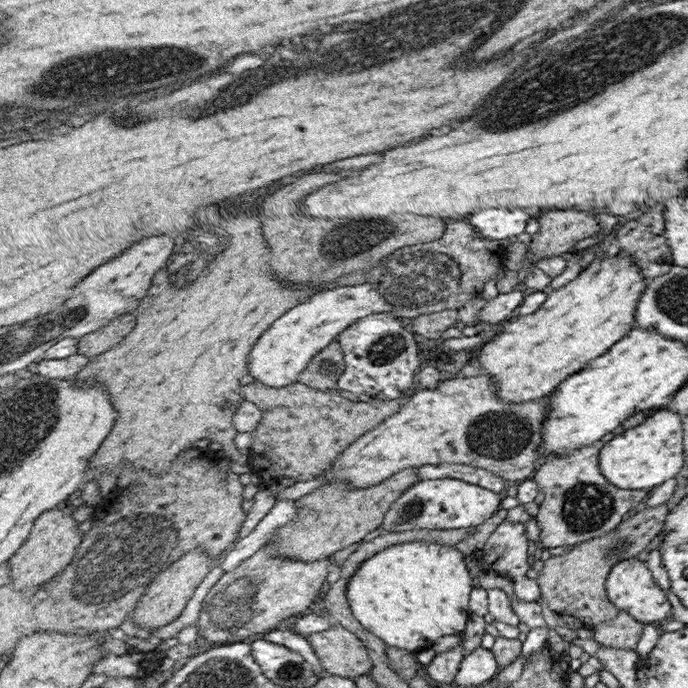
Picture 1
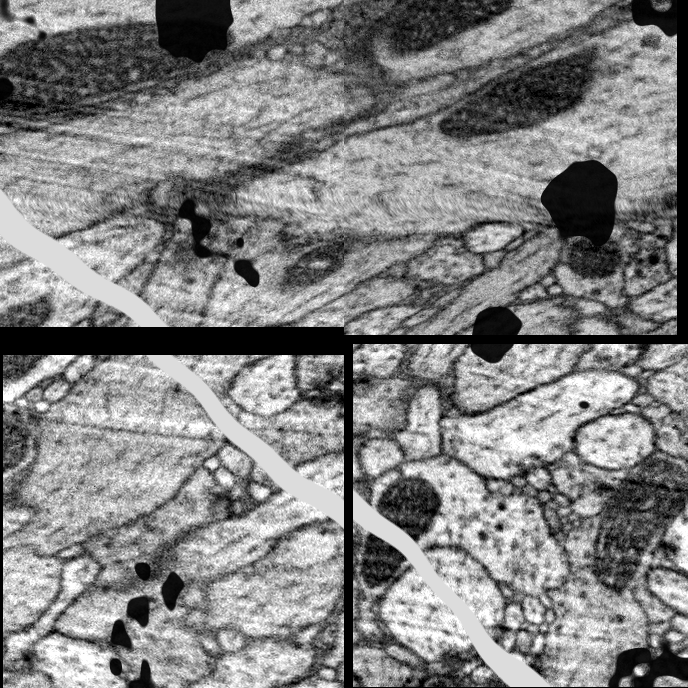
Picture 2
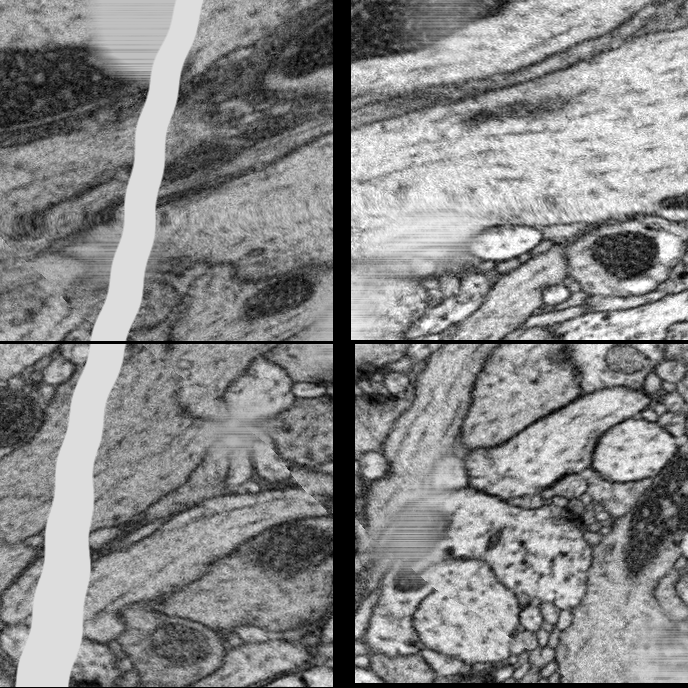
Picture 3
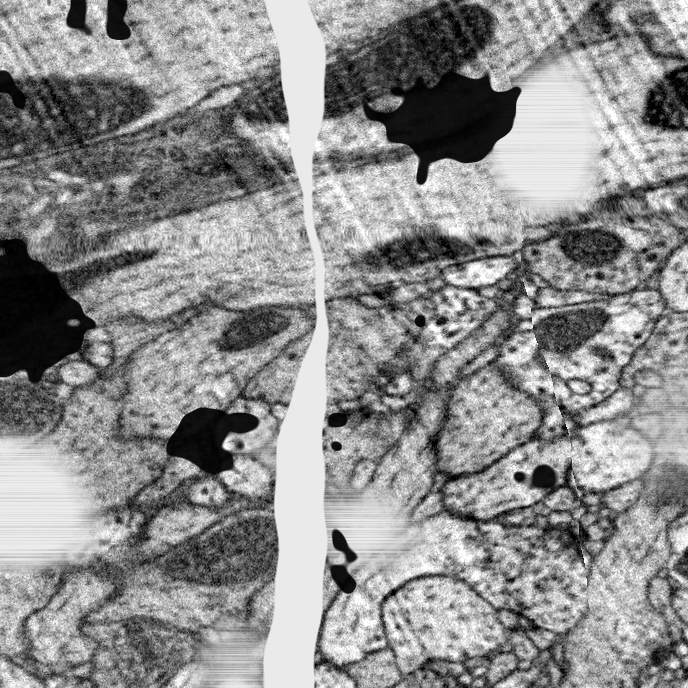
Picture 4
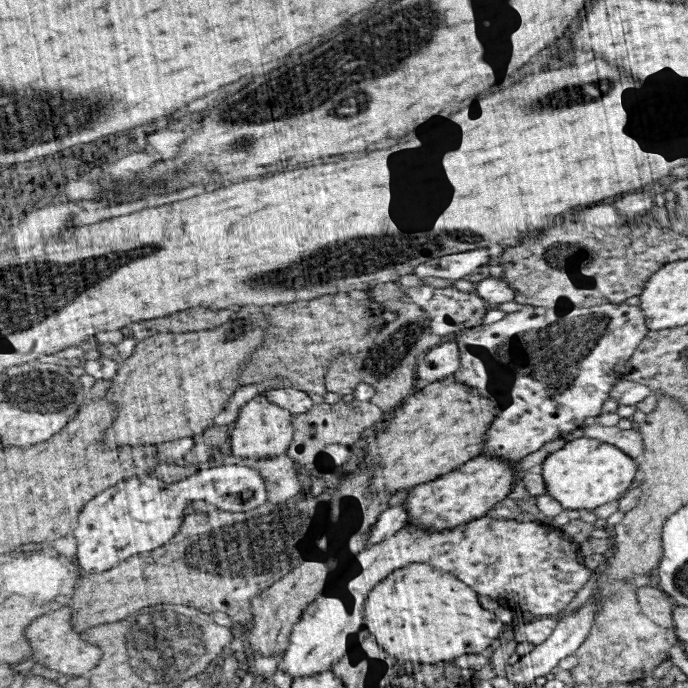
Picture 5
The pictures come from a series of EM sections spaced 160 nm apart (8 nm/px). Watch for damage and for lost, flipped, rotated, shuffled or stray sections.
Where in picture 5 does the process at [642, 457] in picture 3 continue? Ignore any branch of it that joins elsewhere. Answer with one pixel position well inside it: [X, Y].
[586, 474]

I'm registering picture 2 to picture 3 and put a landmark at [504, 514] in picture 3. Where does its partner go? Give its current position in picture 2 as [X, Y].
[482, 502]

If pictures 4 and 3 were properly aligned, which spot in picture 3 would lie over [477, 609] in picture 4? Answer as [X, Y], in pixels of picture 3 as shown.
[501, 595]

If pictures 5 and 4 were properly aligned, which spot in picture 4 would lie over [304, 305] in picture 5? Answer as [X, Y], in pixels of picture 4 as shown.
[302, 315]

